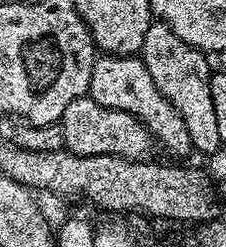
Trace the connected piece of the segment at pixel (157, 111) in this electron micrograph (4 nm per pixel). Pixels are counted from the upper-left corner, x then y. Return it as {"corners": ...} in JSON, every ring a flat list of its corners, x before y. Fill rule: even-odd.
{"corners":[[112,55,98,56,93,62,91,83,88,97,95,103,103,103,103,107,115,107,115,111,127,111,141,120,151,131,154,142,170,153,170,158,185,159,188,153,194,152,191,135,187,135,187,127,183,123,183,115,163,99,159,87,151,80,151,71,141,62,140,56,114,57]]}

